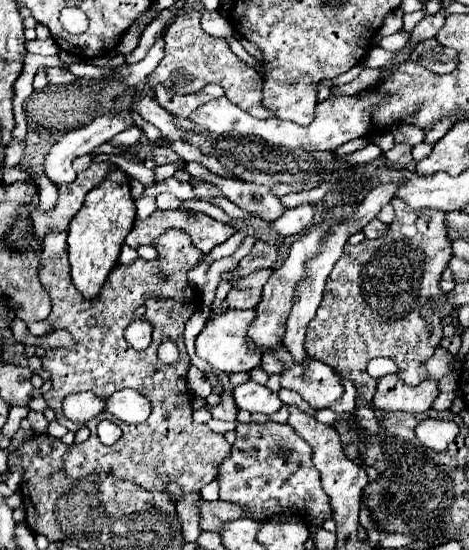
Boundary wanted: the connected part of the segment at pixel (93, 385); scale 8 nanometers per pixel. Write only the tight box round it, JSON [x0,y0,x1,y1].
[38,229,230,493]

